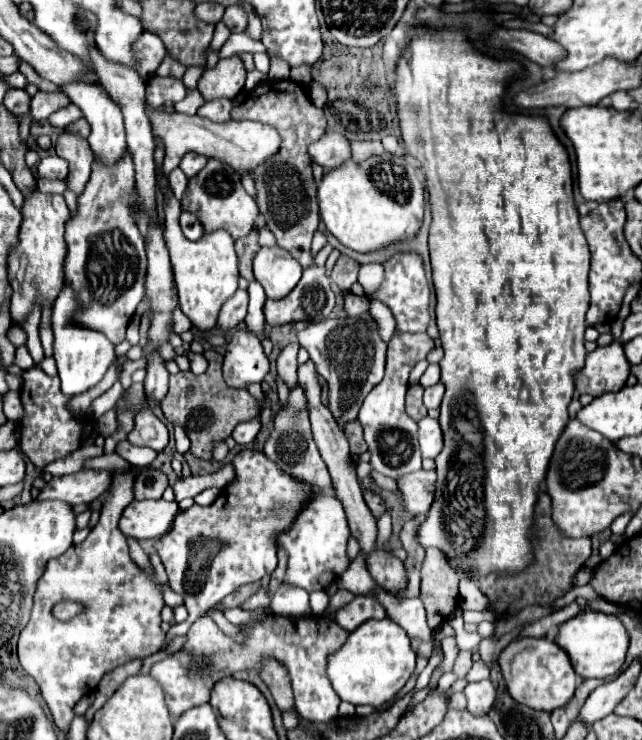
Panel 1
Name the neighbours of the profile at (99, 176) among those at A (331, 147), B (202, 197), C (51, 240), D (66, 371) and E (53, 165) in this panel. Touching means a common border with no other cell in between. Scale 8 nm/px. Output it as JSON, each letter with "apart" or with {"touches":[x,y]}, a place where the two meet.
{"A":"apart","B":"apart","C":{"touches":[67,247]},"D":{"touches":[80,309]},"E":"apart"}

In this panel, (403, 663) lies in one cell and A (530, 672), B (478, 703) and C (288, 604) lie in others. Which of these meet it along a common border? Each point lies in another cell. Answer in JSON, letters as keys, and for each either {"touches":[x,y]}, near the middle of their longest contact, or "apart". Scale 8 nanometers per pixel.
{"A":"apart","B":"apart","C":"apart"}

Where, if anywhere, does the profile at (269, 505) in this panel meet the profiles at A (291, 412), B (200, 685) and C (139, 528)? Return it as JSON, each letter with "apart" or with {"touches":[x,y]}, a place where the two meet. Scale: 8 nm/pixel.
{"A":{"touches":[285,473]},"B":{"touches":[193,623]},"C":{"touches":[169,528]}}

